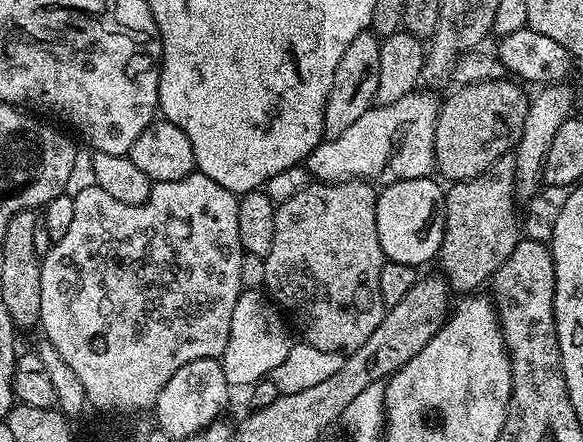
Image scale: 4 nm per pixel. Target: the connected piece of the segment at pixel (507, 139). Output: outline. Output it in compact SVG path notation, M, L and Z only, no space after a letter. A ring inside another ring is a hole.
M510 78L464 84L453 90L447 100L441 101L434 139L436 172L446 182L476 178L496 158L517 148L530 105L527 89Z

